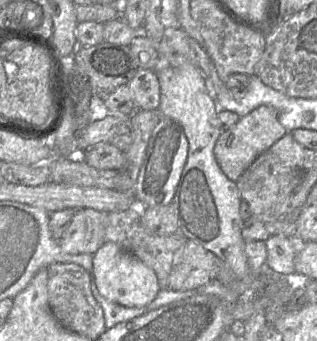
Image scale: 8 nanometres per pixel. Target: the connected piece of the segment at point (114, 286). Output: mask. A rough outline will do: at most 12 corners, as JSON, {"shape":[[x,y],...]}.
{"shape":[[113,242],[93,255],[99,293],[145,307],[161,289],[151,268]]}

